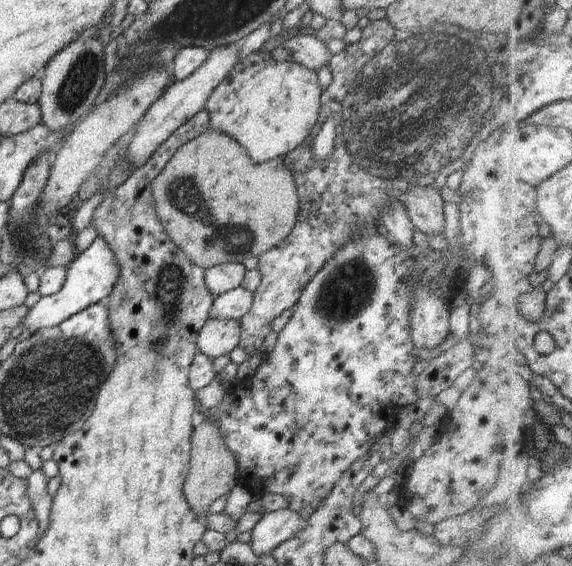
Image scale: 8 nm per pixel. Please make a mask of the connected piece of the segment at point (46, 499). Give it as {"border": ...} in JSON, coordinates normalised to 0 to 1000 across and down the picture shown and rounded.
{"border":[[[72,827],[56,834],[54,843],[45,848],[49,853],[47,875],[66,917],[68,951],[77,947],[86,931],[86,915],[93,892],[93,880],[84,866],[86,848],[87,845],[79,841]]]}

